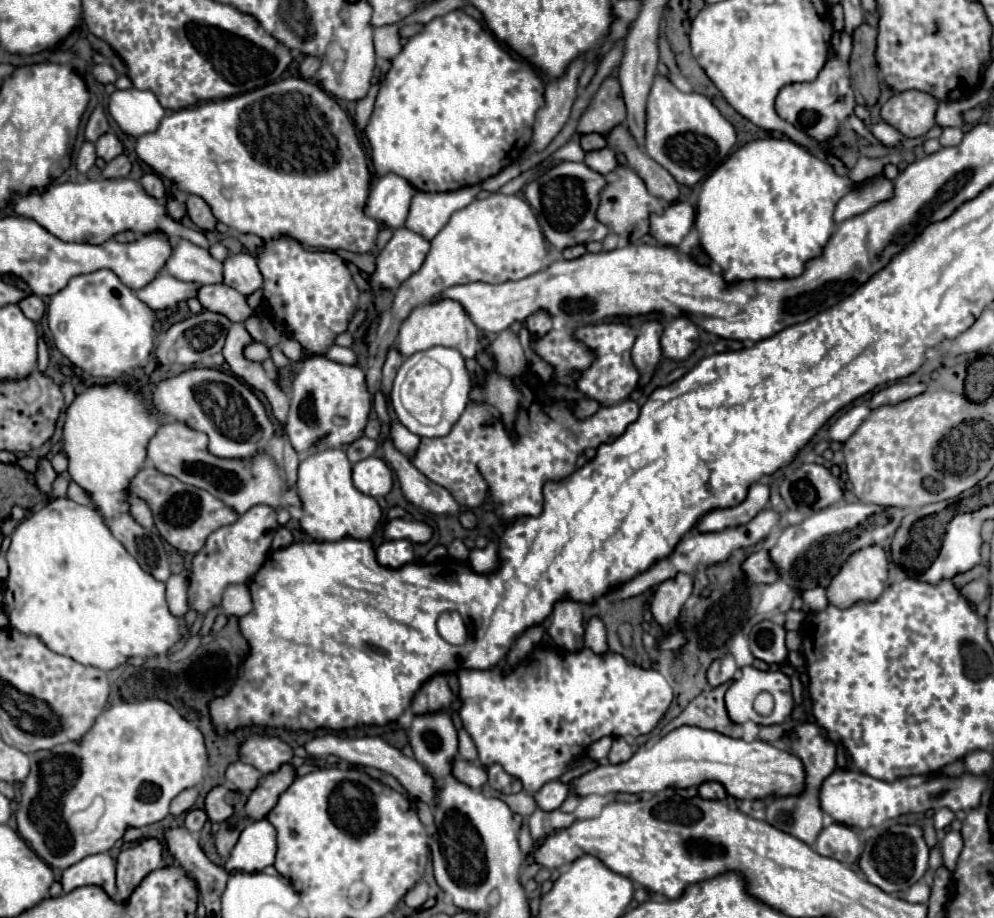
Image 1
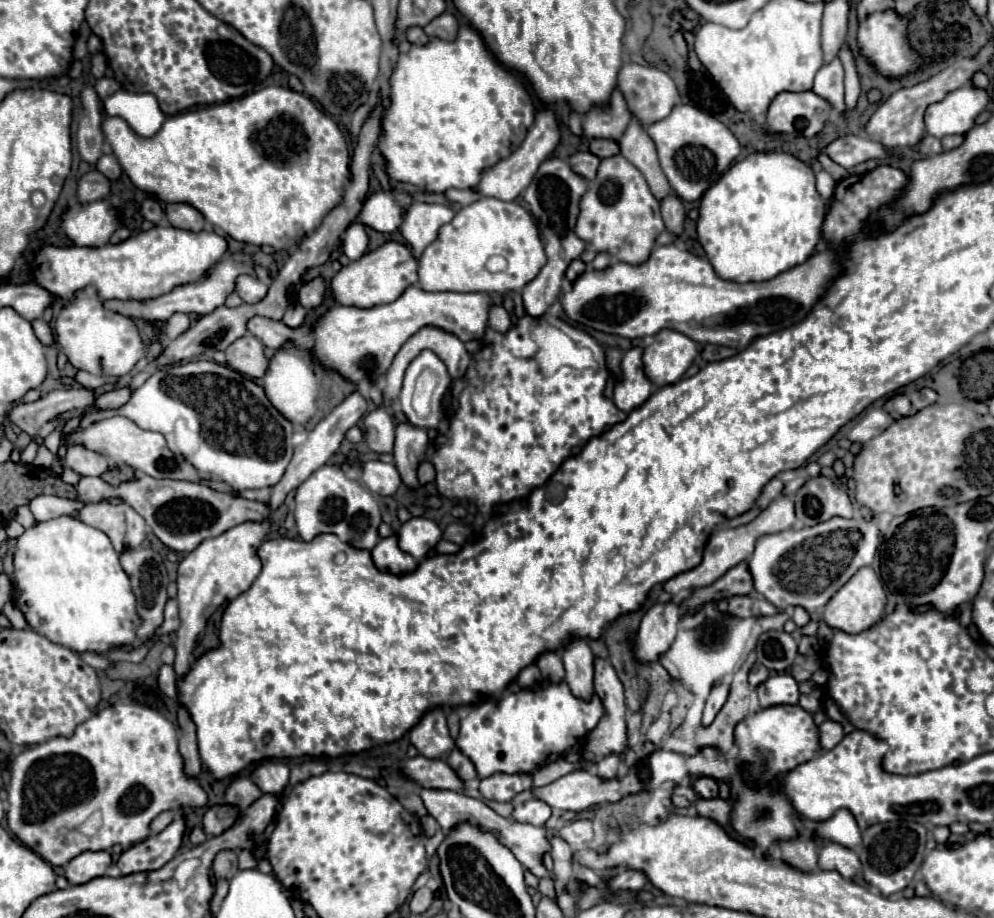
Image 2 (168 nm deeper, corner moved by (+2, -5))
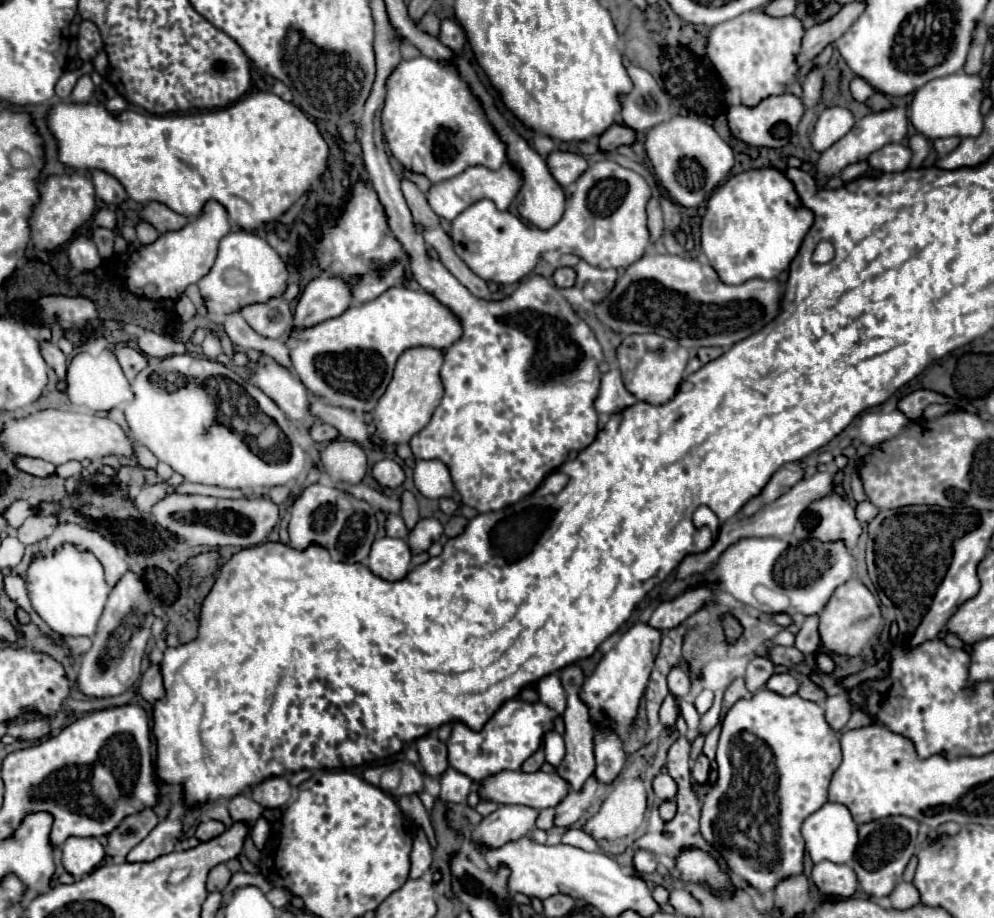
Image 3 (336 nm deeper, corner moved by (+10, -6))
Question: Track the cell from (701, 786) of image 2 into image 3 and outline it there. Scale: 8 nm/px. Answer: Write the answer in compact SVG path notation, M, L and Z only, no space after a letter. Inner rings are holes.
M700 755L700 757L696 759L694 769L692 769L692 779L694 779L694 783L704 785L704 783L708 781L708 773L710 773L710 761L708 761L704 755Z

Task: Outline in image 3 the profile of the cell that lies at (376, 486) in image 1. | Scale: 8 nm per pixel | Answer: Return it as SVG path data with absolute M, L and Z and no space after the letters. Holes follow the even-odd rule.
M382 459L382 461L374 463L372 477L376 479L376 483L382 489L396 489L404 481L404 471L402 471L402 467L396 461Z

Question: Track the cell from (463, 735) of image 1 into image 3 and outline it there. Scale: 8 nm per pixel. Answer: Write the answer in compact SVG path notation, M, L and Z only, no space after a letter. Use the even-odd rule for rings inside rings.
M448 767L440 777L440 785L442 785L440 799L450 801L450 803L462 803L470 793L472 781L466 775L462 775L460 771Z

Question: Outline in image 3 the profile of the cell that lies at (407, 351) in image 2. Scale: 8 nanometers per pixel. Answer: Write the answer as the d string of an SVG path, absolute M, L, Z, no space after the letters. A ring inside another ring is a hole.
M422 345L410 347L398 357L394 367L394 377L374 409L374 425L378 429L378 435L386 443L394 443L394 445L406 443L422 427L426 427L426 423L430 421L434 409L438 407L444 395L444 385L440 377L442 363L444 363L444 353L440 349L422 347Z

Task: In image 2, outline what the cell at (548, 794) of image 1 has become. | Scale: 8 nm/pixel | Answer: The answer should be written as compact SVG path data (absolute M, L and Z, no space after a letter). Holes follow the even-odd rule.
M532 798L532 800L524 802L524 804L514 806L512 820L532 824L532 826L542 826L550 818L550 814L552 814L552 810L550 810L550 806L546 802Z

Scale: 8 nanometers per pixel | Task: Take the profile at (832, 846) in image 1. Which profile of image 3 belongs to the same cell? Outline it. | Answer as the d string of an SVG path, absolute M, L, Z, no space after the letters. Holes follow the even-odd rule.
M816 863L812 869L812 881L824 895L854 895L858 889L856 873L844 863Z

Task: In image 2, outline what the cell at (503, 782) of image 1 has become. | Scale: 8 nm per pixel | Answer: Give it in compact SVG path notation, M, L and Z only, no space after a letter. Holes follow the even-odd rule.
M494 774L490 778L480 780L480 792L486 800L496 802L508 802L522 790L528 790L532 786L532 774Z

